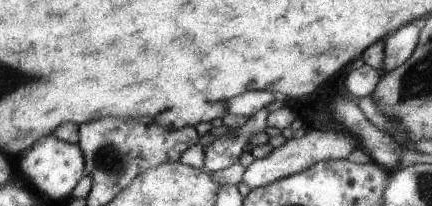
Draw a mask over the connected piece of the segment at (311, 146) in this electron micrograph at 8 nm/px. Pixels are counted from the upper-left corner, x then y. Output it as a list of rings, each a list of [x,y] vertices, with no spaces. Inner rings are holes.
[[[313,130],[301,138],[289,139],[280,147],[273,148],[273,152],[269,156],[255,159],[251,165],[246,167],[240,182],[243,182],[245,186],[249,186],[250,189],[267,186],[276,180],[299,174],[318,162],[331,159],[346,159],[353,150],[358,148],[357,140],[349,138],[347,132],[343,134],[333,132],[333,130],[331,132]]]

